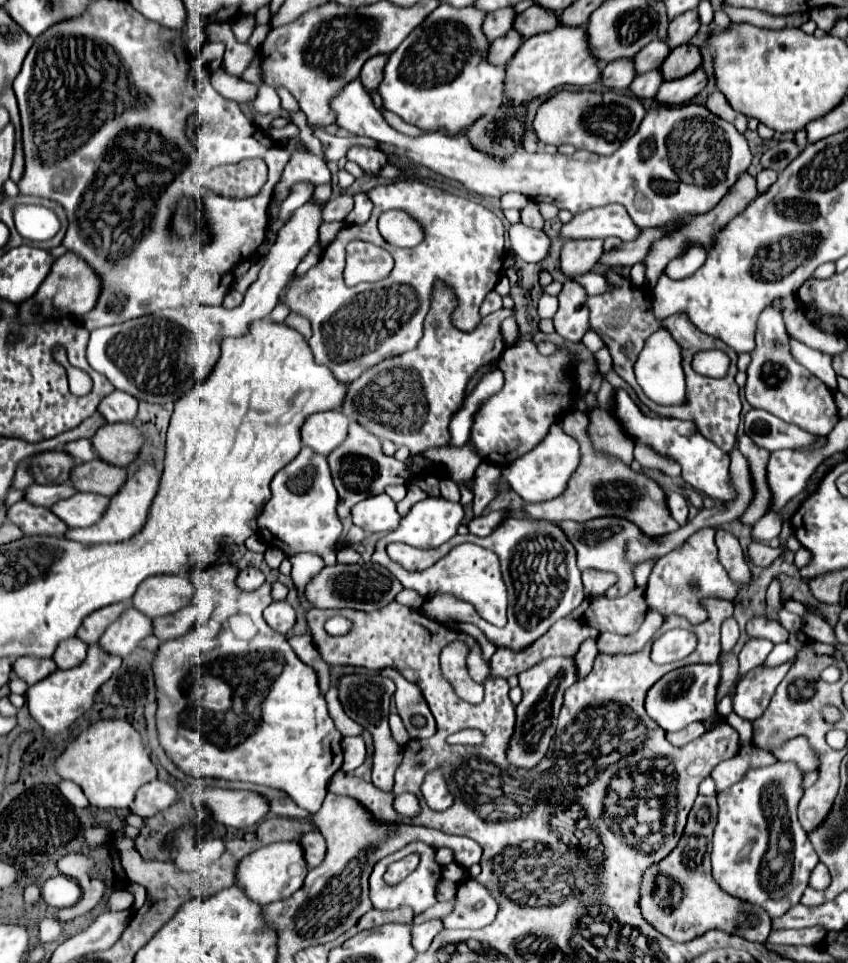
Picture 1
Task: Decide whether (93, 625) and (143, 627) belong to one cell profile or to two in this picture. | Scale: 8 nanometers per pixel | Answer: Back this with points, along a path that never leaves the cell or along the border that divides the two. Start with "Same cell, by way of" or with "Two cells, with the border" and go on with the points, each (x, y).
Two cells, with the border (98, 644), (103, 633), (106, 633), (108, 626), (111, 626), (132, 606)

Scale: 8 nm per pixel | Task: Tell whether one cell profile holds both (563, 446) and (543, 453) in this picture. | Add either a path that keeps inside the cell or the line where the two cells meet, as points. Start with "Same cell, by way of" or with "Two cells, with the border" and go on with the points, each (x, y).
Same cell, by way of (553, 449)

